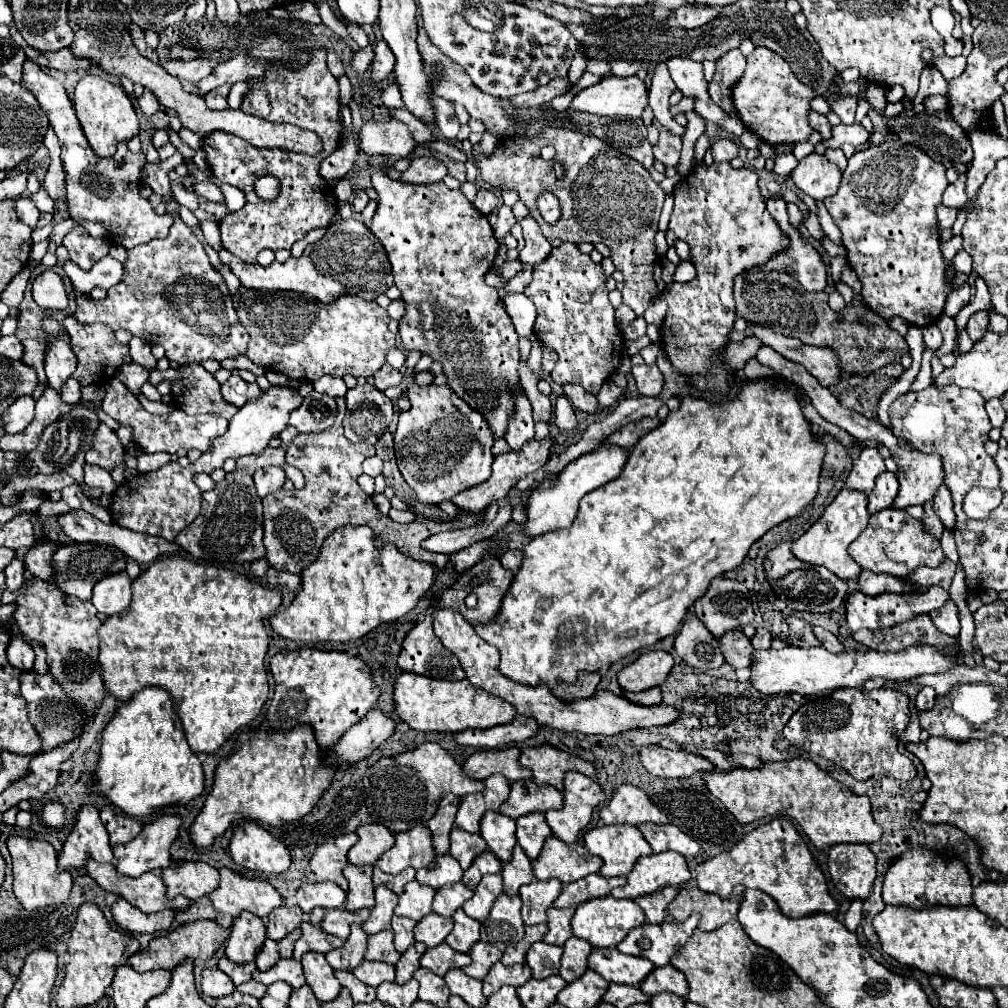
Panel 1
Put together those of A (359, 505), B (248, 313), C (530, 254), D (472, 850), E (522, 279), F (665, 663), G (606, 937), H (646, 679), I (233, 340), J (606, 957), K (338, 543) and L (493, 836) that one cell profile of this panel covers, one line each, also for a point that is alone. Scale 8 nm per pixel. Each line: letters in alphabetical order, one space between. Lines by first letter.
A
B
C
D
E
F H
G
I
J
K
L

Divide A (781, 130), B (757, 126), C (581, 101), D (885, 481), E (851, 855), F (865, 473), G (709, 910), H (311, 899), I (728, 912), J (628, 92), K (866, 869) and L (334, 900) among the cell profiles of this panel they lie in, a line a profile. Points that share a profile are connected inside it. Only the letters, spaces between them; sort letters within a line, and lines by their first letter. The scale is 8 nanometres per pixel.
A B
C J
D
E K
F
G I
H L

